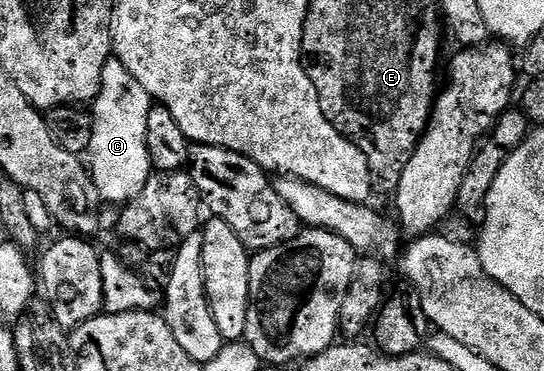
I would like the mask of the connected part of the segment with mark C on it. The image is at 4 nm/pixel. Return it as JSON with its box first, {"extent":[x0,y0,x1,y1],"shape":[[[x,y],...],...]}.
{"extent":[88,58,152,206],"shape":[[[111,58],[104,66],[102,85],[98,96],[92,101],[94,133],[88,153],[88,171],[94,180],[99,197],[105,203],[107,200],[110,204],[118,204],[117,206],[129,204],[131,200],[136,198],[136,194],[140,194],[140,190],[144,190],[144,186],[151,178],[152,169],[148,154],[148,142],[146,141],[148,114],[151,107],[152,101],[150,95],[144,90],[144,86],[140,86],[140,82],[136,82],[136,78],[132,78],[132,74],[128,74],[128,70],[124,70],[124,66],[117,58]]]}

